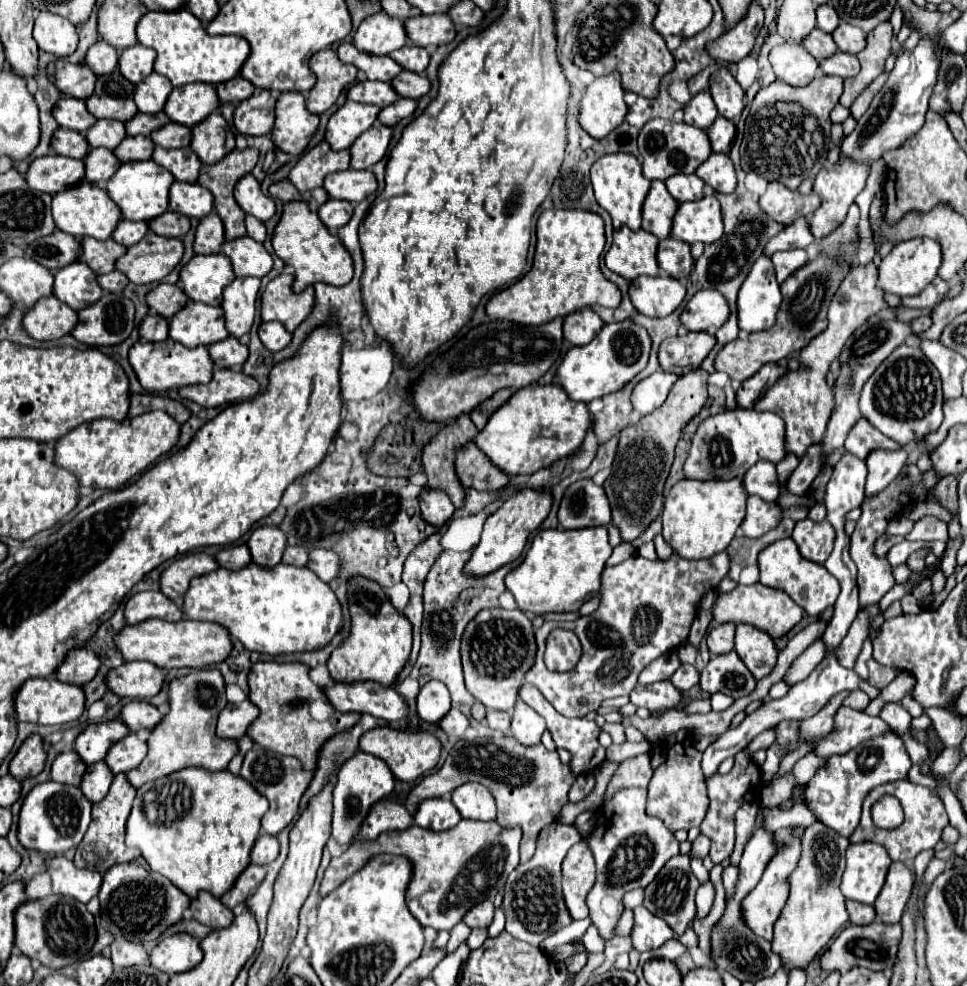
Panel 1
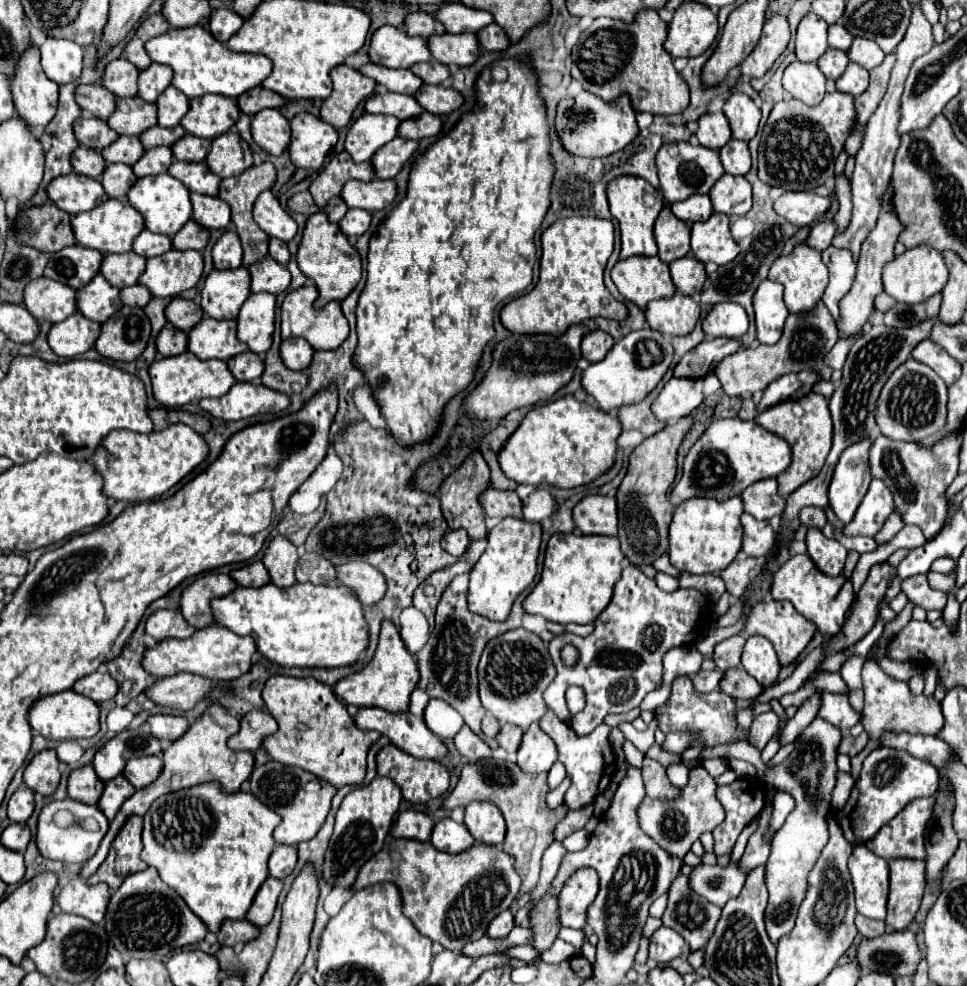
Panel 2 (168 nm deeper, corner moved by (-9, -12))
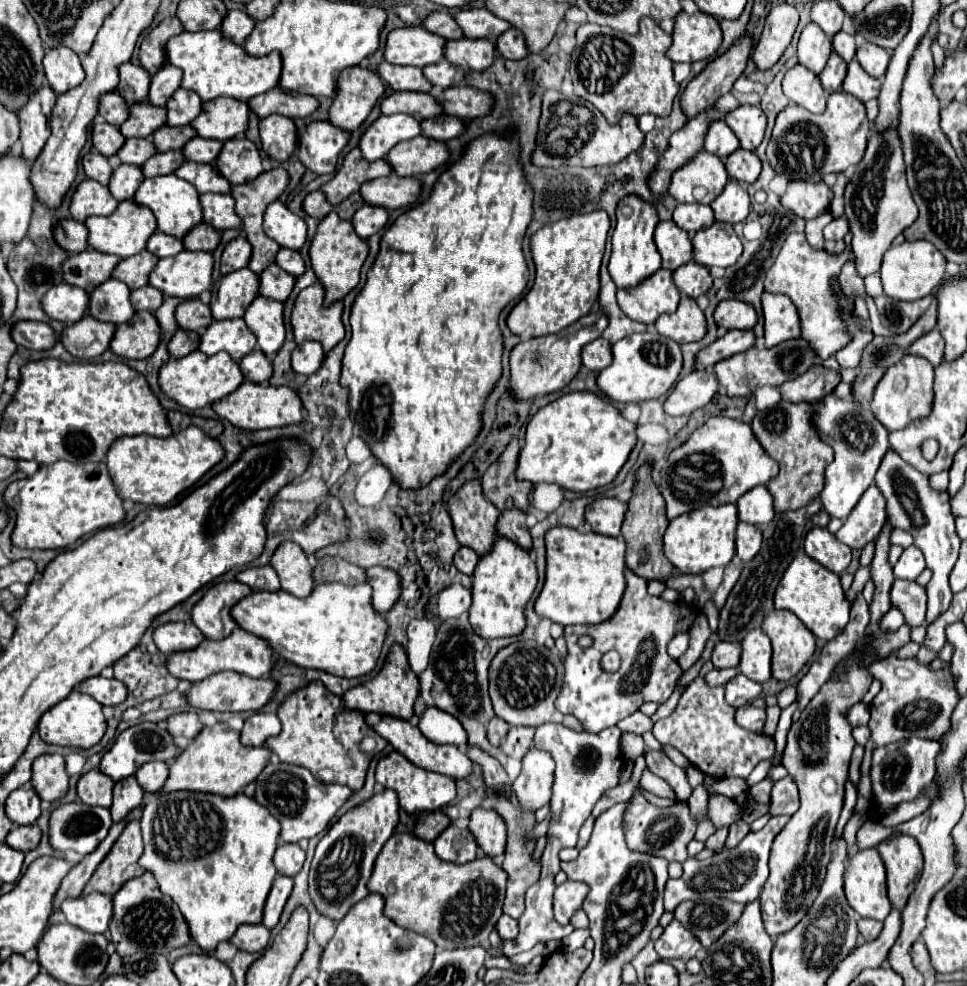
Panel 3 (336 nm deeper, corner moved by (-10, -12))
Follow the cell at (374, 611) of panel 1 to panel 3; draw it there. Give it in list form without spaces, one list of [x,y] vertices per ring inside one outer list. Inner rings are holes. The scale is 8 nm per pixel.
[[[394,643],[382,671],[372,679],[362,685],[356,685],[344,693],[344,705],[348,709],[358,709],[358,711],[376,711],[380,715],[392,715],[400,719],[410,719],[414,715],[414,703],[420,695],[420,683],[414,671],[410,671],[406,651],[400,643]]]

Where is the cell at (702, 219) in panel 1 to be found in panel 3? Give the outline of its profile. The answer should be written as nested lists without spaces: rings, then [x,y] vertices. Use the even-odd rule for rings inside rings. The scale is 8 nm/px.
[[[716,221],[708,229],[700,229],[694,239],[694,261],[704,267],[730,267],[742,255],[742,243],[730,223]]]

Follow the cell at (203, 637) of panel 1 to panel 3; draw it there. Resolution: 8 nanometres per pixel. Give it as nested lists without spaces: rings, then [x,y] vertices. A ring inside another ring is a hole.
[[[236,627],[224,639],[218,639],[218,641],[216,639],[204,639],[192,651],[176,651],[174,655],[168,657],[166,669],[172,673],[172,677],[184,679],[190,683],[200,681],[200,679],[204,679],[212,673],[218,673],[218,671],[234,671],[234,673],[248,675],[248,677],[264,677],[272,669],[272,649],[264,639],[254,637],[252,633]]]

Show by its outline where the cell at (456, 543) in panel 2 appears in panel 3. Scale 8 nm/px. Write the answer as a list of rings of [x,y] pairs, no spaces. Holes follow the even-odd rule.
[[[462,545],[454,555],[454,565],[458,567],[458,571],[462,571],[466,575],[472,575],[476,563],[478,563],[478,555],[466,545]]]

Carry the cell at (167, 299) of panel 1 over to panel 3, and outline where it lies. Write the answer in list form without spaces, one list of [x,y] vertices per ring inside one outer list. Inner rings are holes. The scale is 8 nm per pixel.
[[[184,299],[176,307],[176,321],[180,329],[188,329],[188,331],[206,329],[212,323],[210,307],[204,305],[200,299]]]

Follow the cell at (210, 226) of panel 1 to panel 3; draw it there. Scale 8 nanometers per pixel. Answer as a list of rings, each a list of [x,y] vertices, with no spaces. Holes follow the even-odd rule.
[[[238,235],[236,239],[232,239],[226,247],[224,247],[224,253],[222,253],[222,265],[220,265],[220,271],[222,273],[232,273],[236,269],[242,269],[248,265],[250,261],[250,245],[246,241],[244,235]]]

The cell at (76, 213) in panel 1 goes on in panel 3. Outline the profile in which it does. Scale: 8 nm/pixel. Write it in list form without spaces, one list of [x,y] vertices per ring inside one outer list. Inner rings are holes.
[[[132,199],[118,203],[116,211],[108,217],[88,217],[84,225],[88,227],[88,247],[90,249],[96,249],[100,253],[118,255],[122,259],[144,251],[148,237],[156,231],[156,219],[152,211],[144,205],[134,203]]]

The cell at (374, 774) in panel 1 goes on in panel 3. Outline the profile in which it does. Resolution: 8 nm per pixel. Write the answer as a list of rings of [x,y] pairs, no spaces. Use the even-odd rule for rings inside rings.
[[[380,789],[362,805],[348,809],[322,837],[310,865],[310,895],[322,915],[340,921],[354,903],[368,895],[366,881],[372,873],[376,855],[398,823],[398,809],[396,791]]]

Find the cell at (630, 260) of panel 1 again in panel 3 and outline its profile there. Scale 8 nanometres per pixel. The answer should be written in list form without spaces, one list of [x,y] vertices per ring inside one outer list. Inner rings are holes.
[[[658,269],[636,287],[616,291],[620,309],[634,321],[652,325],[662,313],[672,313],[678,307],[680,291],[674,285],[672,271]]]

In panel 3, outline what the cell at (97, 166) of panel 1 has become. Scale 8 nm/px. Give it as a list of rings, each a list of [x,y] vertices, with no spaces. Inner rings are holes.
[[[120,165],[112,177],[110,177],[110,193],[118,199],[118,201],[124,201],[124,199],[132,199],[136,189],[140,187],[140,183],[144,181],[144,175],[140,171],[140,167],[136,165]]]

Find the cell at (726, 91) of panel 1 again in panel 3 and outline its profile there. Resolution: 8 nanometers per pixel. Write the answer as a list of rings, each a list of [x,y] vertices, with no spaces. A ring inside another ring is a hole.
[[[740,105],[734,111],[730,111],[724,117],[724,121],[738,135],[740,147],[754,151],[762,143],[764,129],[766,129],[766,115],[760,107]]]

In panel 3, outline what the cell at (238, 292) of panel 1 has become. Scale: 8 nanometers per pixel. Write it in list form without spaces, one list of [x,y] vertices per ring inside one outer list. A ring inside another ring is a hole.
[[[258,295],[244,313],[248,329],[256,335],[258,347],[268,359],[276,357],[276,351],[284,343],[284,321],[282,321],[282,303]]]

